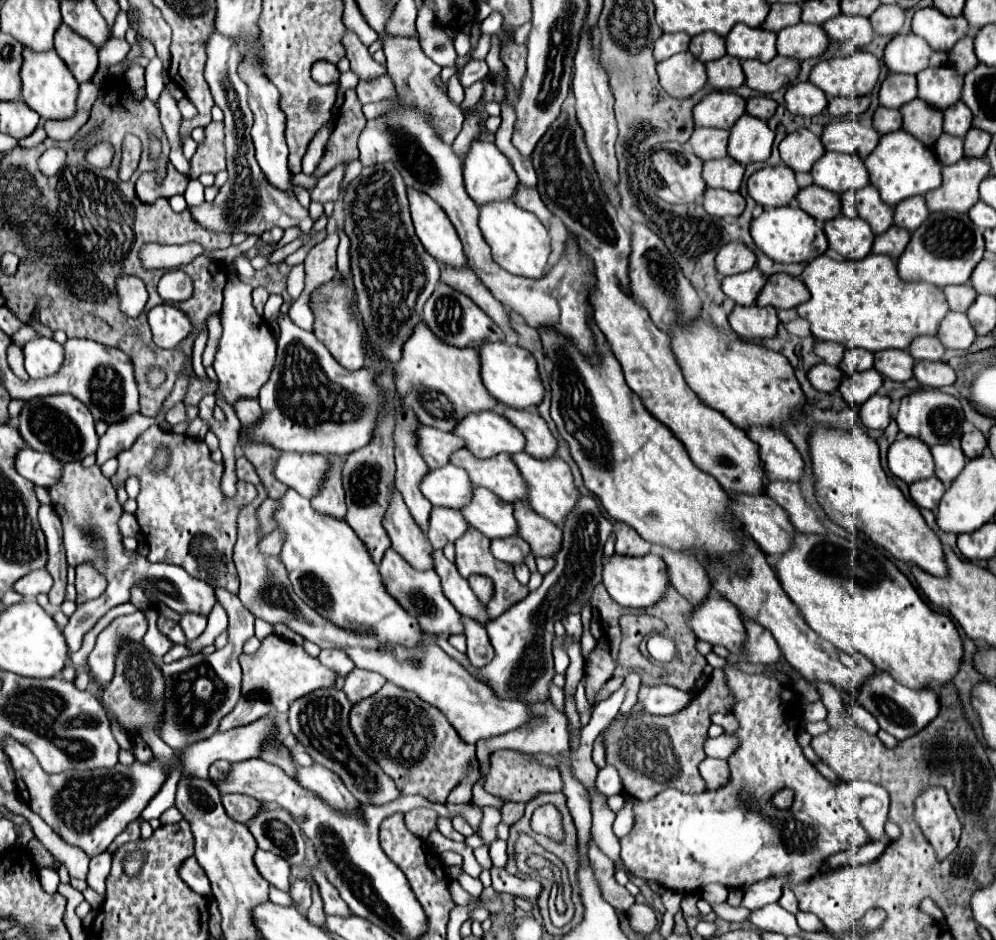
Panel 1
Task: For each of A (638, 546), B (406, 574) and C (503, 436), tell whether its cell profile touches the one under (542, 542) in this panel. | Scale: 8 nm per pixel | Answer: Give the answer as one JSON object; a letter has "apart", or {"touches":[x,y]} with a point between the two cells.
{"A":"apart","B":"apart","C":"apart"}

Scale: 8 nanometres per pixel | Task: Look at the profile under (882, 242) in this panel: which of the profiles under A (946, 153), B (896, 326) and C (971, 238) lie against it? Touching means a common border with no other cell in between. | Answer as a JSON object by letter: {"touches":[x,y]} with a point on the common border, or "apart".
{"A":"apart","B":{"touches":[884,254]},"C":{"touches":[906,246]}}

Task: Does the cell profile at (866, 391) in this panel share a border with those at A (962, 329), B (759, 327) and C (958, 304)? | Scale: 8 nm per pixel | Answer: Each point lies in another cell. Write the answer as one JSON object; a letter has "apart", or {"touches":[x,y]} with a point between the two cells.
{"A":"apart","B":"apart","C":"apart"}

